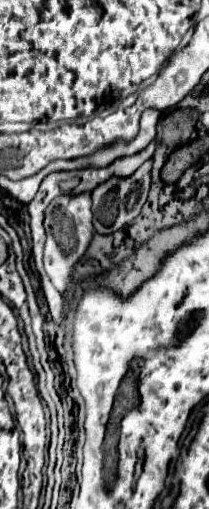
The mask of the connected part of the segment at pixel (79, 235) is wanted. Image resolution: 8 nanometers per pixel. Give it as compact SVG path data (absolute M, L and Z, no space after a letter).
M80 193L78 197L62 195L54 197L54 201L46 207L44 213L44 229L46 229L46 247L44 247L44 269L52 279L54 287L64 293L68 285L68 277L74 269L74 263L84 255L88 243L92 239L92 193Z

